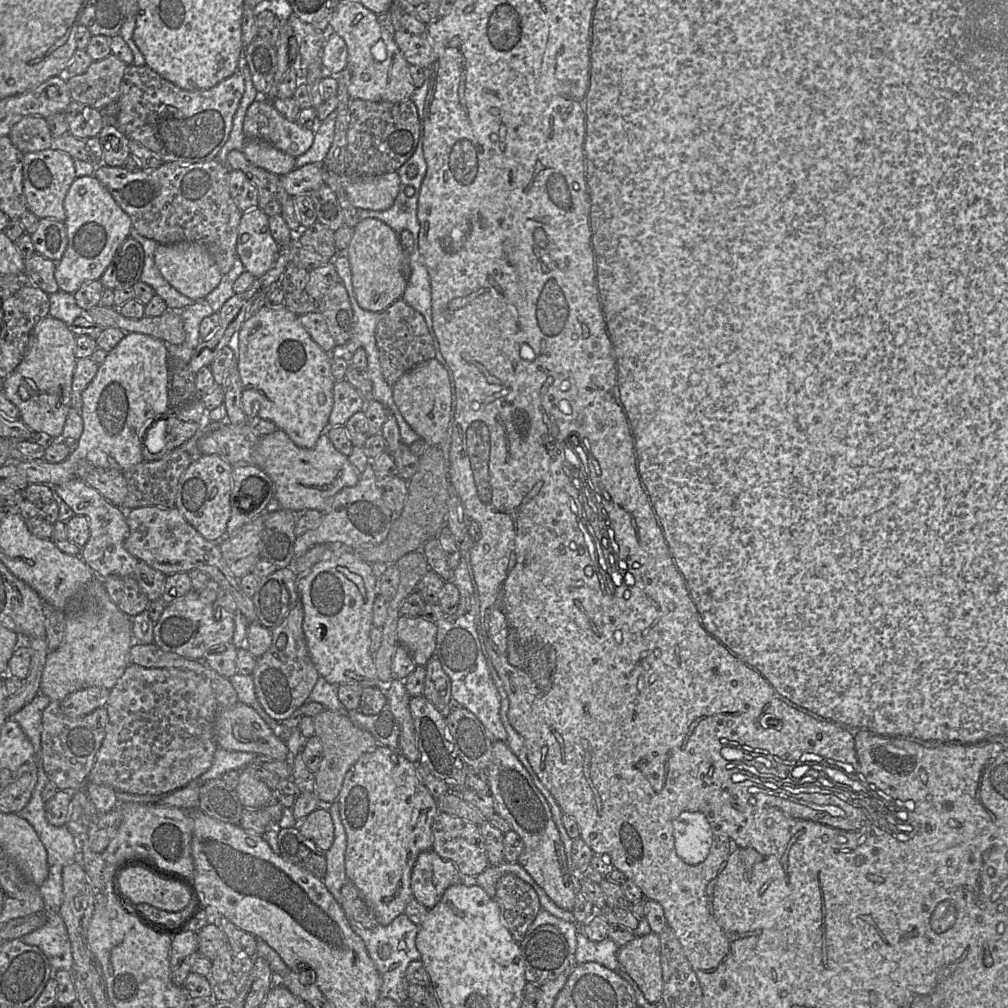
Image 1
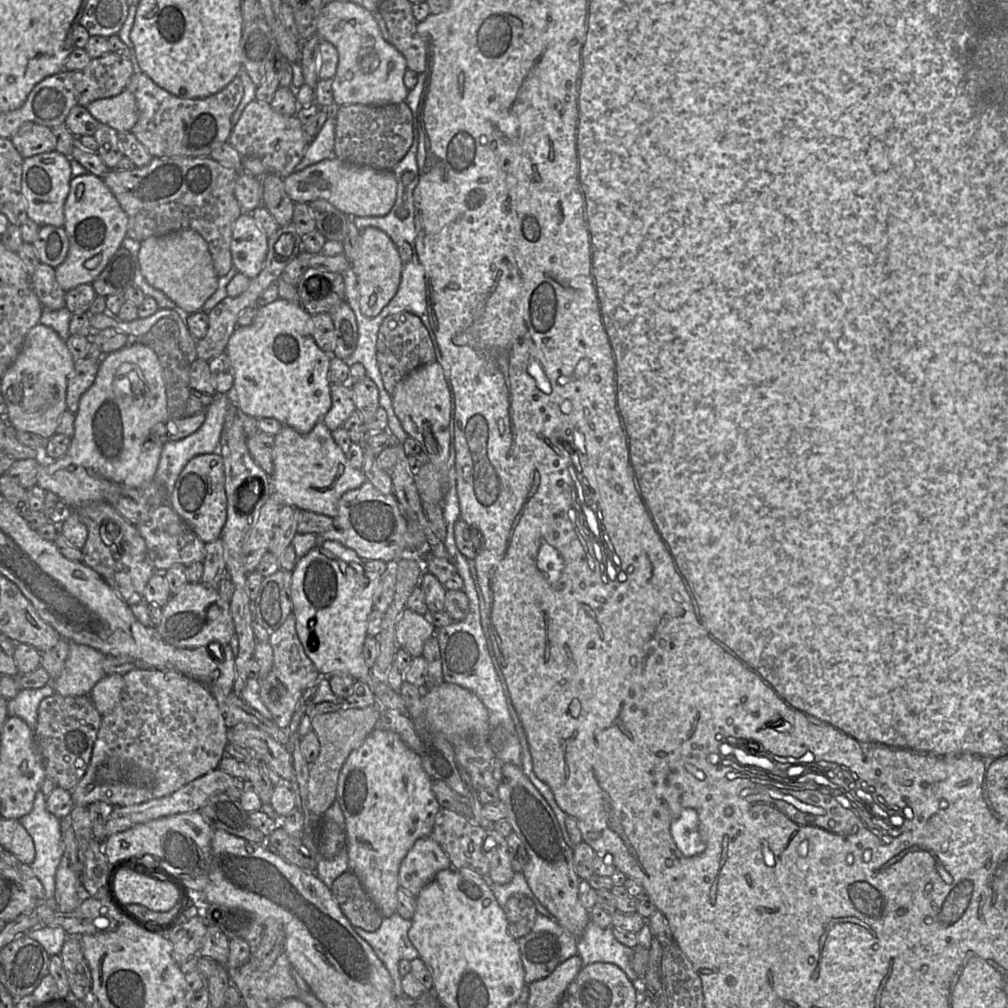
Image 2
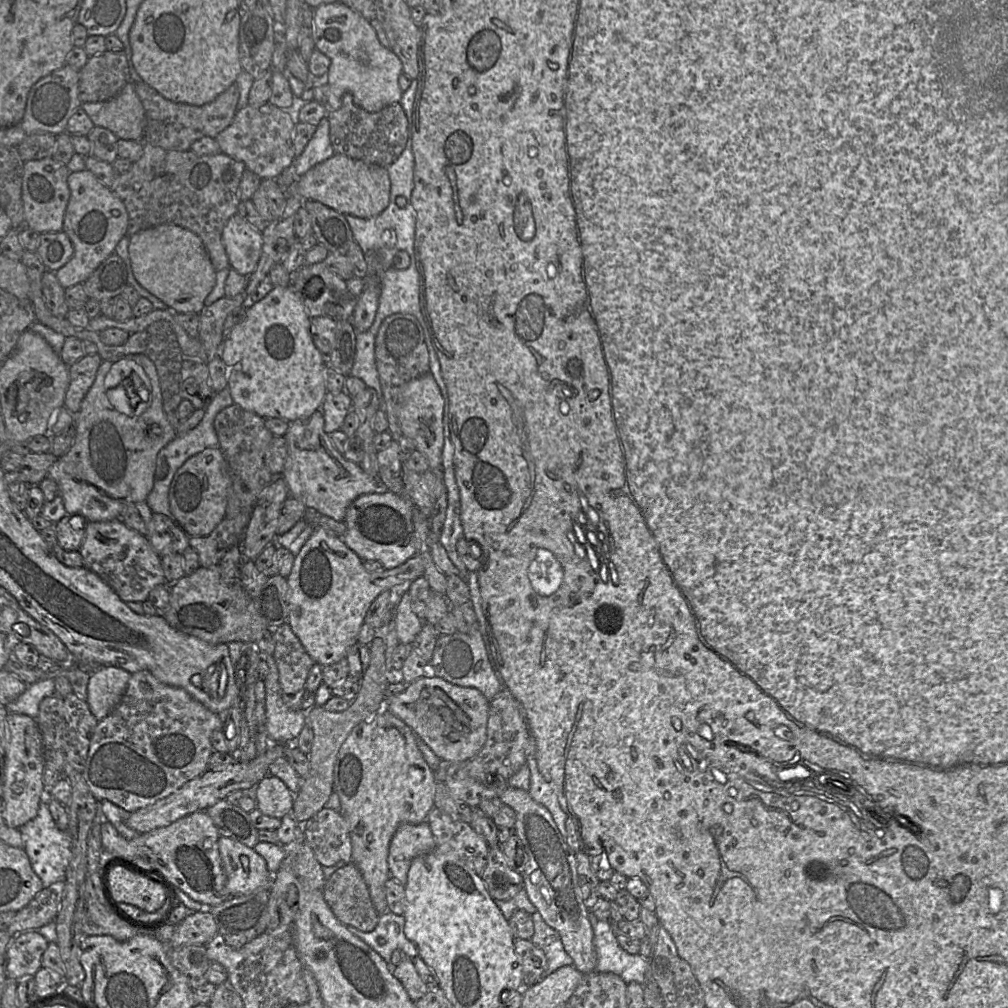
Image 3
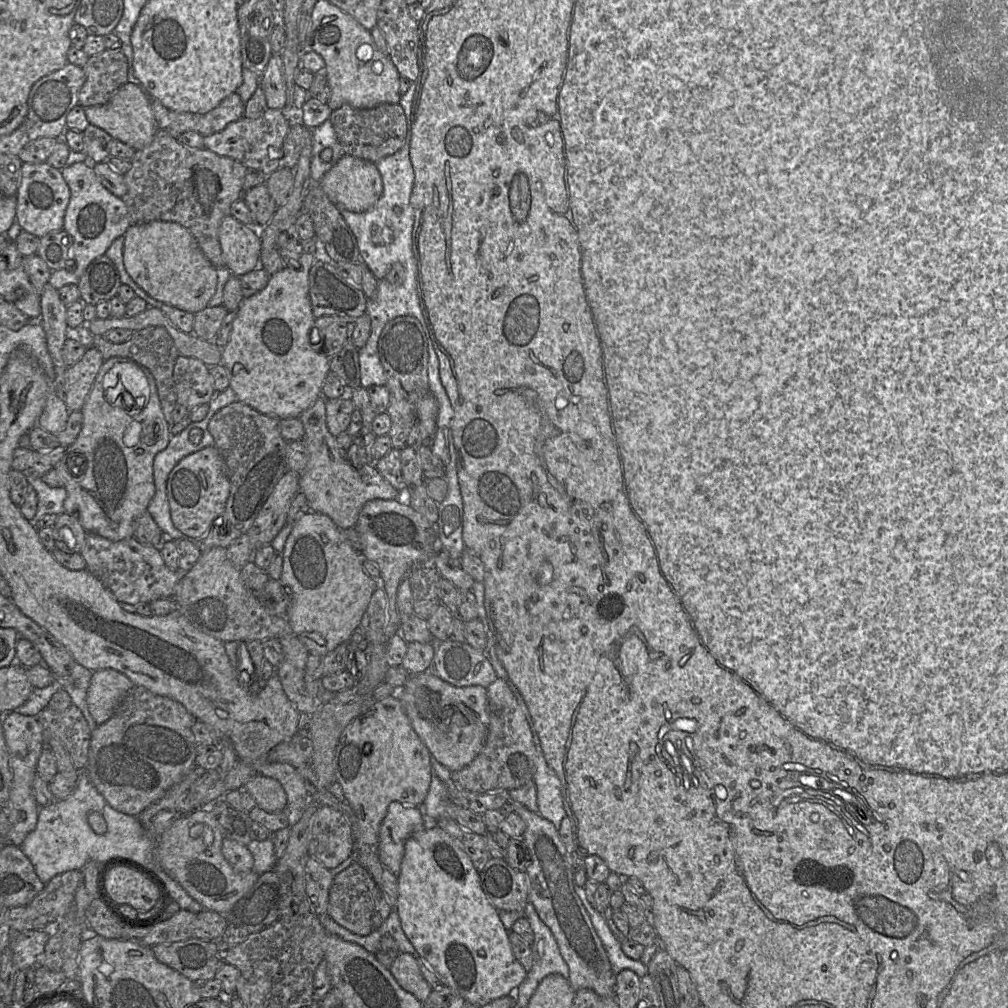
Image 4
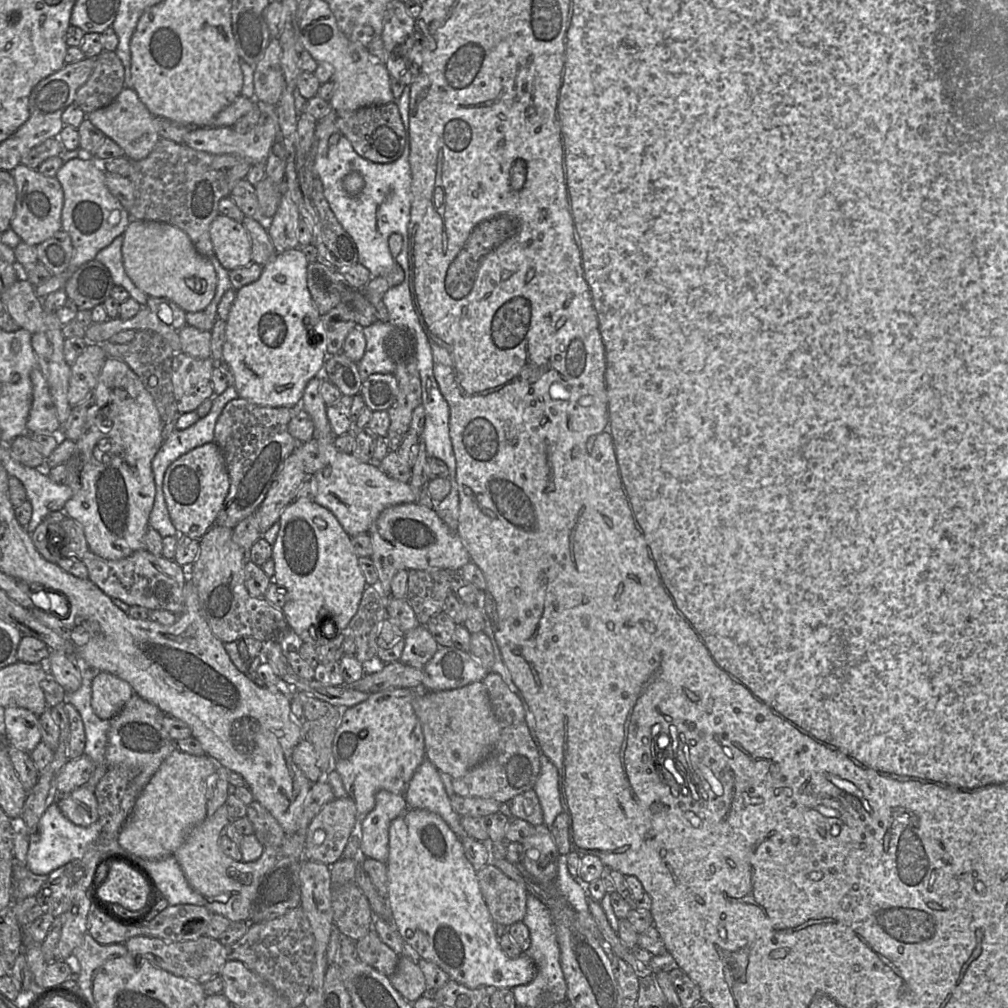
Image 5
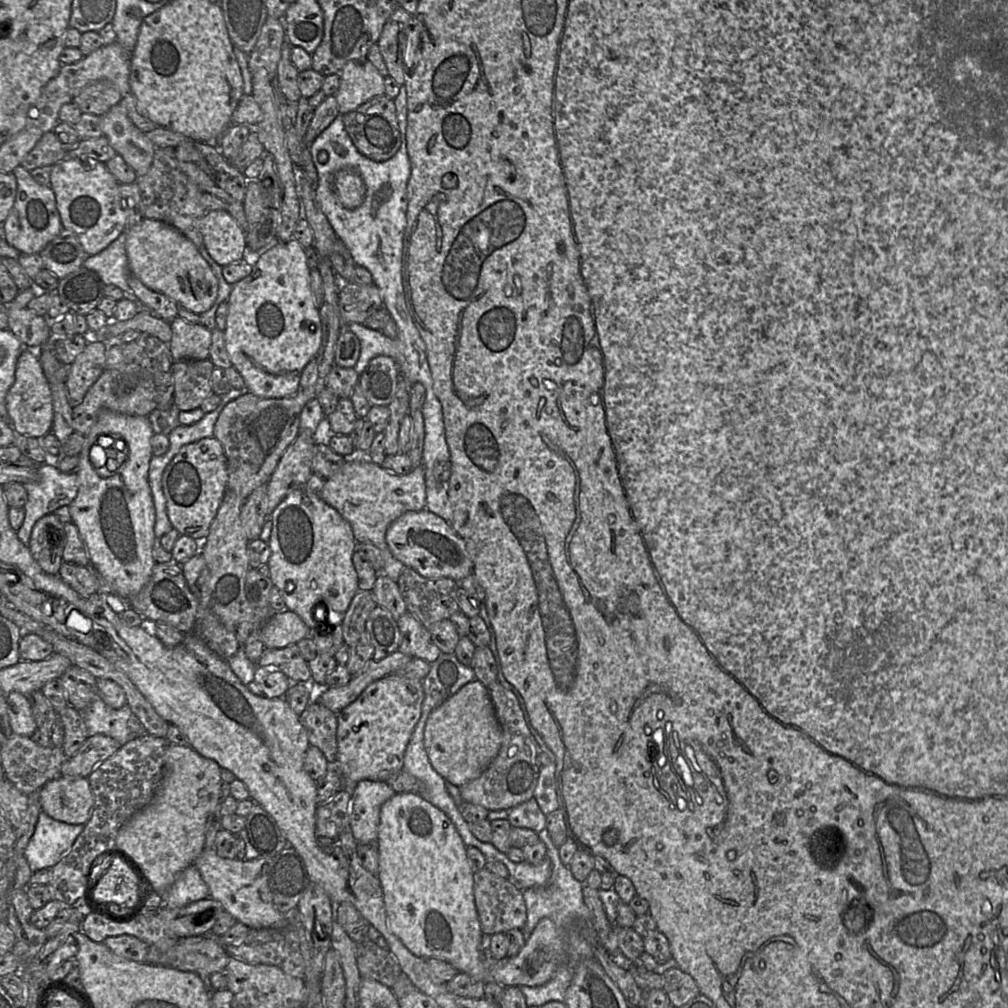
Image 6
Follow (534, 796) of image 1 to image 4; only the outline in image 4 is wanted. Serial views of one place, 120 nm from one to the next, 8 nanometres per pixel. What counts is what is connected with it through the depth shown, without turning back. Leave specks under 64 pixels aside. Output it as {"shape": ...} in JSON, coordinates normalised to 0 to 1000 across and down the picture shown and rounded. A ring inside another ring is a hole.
{"shape":[[[505,794],[508,805],[521,816],[518,829],[525,844],[521,866],[525,870],[524,892],[543,920],[547,923],[555,943],[564,960],[564,974],[571,984],[586,981],[595,988],[610,988],[611,966],[608,965],[601,942],[593,930],[585,909],[569,882],[570,851],[563,844],[549,816],[534,806]]]}

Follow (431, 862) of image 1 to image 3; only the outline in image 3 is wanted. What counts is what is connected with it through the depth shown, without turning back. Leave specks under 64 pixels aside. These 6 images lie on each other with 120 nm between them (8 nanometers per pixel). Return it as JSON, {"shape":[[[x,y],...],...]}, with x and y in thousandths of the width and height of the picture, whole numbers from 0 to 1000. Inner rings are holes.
{"shape":[[[423,814],[413,818],[398,817],[386,838],[385,859],[388,869],[401,879],[409,853],[430,844],[433,840]]]}

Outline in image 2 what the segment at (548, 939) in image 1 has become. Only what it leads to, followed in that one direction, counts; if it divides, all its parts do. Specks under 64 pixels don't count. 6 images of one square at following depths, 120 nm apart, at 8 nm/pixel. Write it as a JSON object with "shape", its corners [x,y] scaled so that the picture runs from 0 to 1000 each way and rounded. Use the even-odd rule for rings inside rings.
{"shape":[[[543,924],[526,925],[512,932],[523,977],[544,969],[556,956],[554,931]]]}

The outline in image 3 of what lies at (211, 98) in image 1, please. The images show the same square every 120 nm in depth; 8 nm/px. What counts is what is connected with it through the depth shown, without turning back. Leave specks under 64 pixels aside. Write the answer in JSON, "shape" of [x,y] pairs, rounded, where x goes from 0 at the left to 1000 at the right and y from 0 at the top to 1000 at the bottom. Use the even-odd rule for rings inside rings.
{"shape":[[[143,81],[134,82],[134,89],[140,99],[145,116],[141,140],[175,150],[188,149],[190,142],[198,137],[213,137],[229,123],[237,100],[237,89],[233,82],[213,99],[200,105],[166,99]]]}

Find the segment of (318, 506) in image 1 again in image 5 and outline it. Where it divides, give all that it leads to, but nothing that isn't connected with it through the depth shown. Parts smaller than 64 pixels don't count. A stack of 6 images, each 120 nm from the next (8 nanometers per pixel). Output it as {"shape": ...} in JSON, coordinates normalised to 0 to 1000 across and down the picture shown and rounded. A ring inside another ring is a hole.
{"shape":[[[320,371],[310,375],[303,384],[298,405],[303,407],[312,420],[311,436],[314,438],[318,463],[307,471],[307,476],[313,485],[312,498],[327,506],[342,528],[347,532],[365,529],[378,508],[386,502],[400,499],[412,499],[411,491],[406,479],[398,478],[384,472],[375,459],[361,459],[350,450],[336,447],[331,437],[334,434],[328,424],[323,410],[323,404],[317,382]]]}

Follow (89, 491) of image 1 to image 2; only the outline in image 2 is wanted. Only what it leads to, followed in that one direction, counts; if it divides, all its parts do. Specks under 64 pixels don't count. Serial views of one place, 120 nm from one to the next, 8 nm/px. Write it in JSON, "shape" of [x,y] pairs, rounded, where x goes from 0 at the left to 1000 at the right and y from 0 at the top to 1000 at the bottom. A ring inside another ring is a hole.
{"shape":[[[105,497],[87,499],[73,507],[87,524],[87,533],[80,545],[81,558],[100,570],[128,600],[143,597],[143,583],[156,566],[136,523],[128,519]],[[108,518],[115,519],[119,523],[117,532],[110,533],[110,529],[105,527]]]}

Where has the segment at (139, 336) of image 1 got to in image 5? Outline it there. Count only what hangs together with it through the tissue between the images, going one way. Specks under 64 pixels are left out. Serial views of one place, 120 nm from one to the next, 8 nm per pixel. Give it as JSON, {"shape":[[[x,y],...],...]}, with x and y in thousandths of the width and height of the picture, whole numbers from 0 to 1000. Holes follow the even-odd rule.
{"shape":[[[106,354],[91,391],[92,400],[86,408],[81,431],[75,438],[72,451],[63,459],[66,465],[66,481],[70,483],[72,492],[64,499],[63,506],[65,512],[75,516],[82,523],[90,548],[103,555],[118,556],[136,546],[144,545],[143,533],[149,523],[148,513],[155,491],[151,457],[164,438],[164,419],[161,418],[151,392],[145,387],[139,375],[119,356]],[[116,370],[125,371],[126,375],[132,377],[136,388],[135,394],[119,396],[111,389],[111,376]],[[100,436],[106,436],[110,444],[101,456],[96,456],[93,453],[93,446]]]}

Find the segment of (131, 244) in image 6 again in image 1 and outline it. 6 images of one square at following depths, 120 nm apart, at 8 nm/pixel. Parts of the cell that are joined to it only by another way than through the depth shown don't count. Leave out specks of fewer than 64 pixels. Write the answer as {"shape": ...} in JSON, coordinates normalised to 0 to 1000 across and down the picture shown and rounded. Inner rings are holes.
{"shape":[[[193,239],[157,242],[153,249],[153,258],[164,278],[191,299],[203,297],[216,284],[221,273],[205,246]]]}

